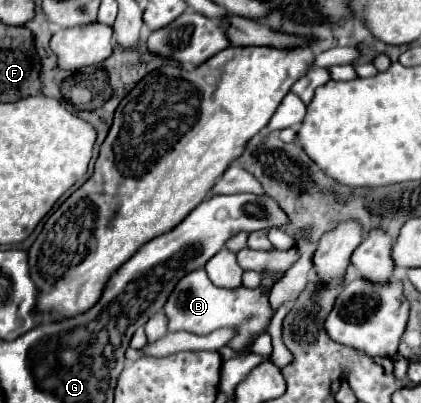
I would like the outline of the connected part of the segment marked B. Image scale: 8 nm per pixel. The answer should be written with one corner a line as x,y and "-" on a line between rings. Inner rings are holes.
195,270
189,272
187,276
183,276
177,284
177,288
173,290
173,296
169,296
167,304
165,304
165,314
169,318
169,330
177,332
177,330
187,330
193,334
209,334
217,328
223,326
231,326
237,330
237,336
231,340
231,348
233,350
243,350
251,336
265,330
271,322
271,306
269,306
269,296
263,292
263,288
255,288
249,290
245,286
235,288
235,290
225,290
225,288
217,288
209,278
207,272

